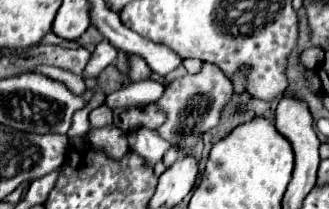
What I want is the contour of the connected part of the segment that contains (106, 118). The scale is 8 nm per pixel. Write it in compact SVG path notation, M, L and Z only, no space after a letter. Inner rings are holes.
M103 104L90 113L89 119L91 120L91 130L98 127L101 128L106 124L110 125L113 123L113 110Z

